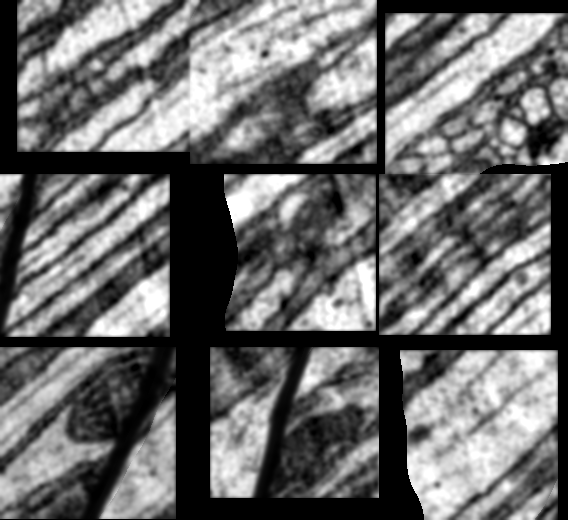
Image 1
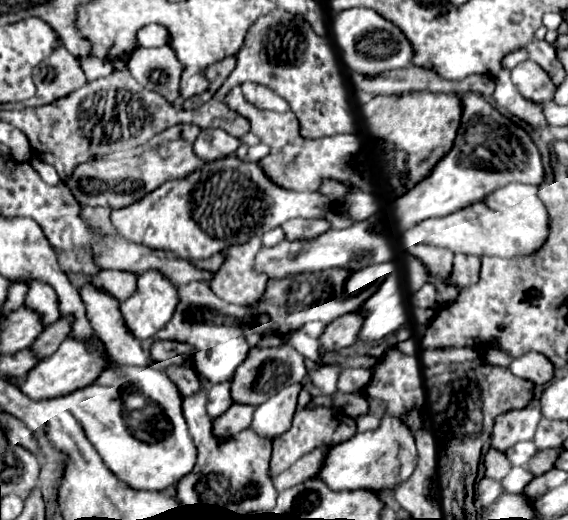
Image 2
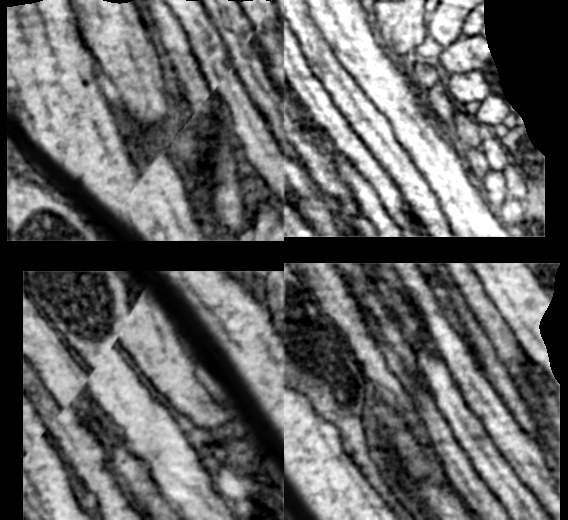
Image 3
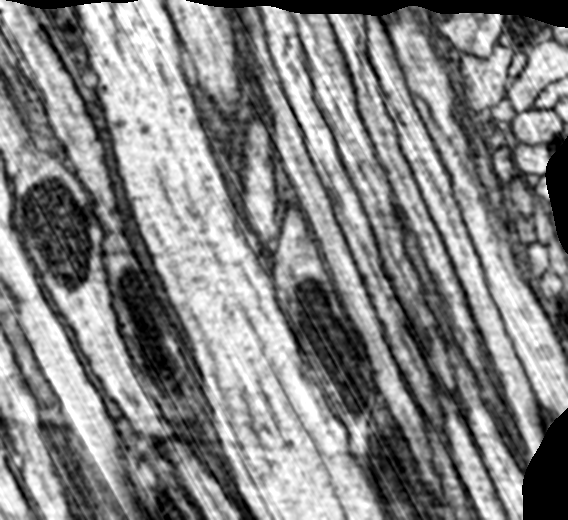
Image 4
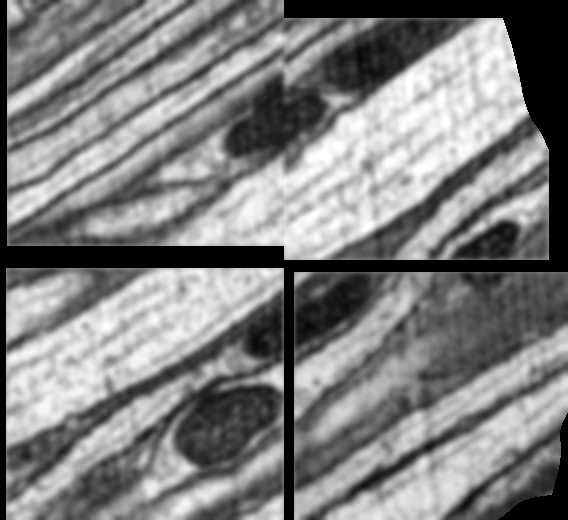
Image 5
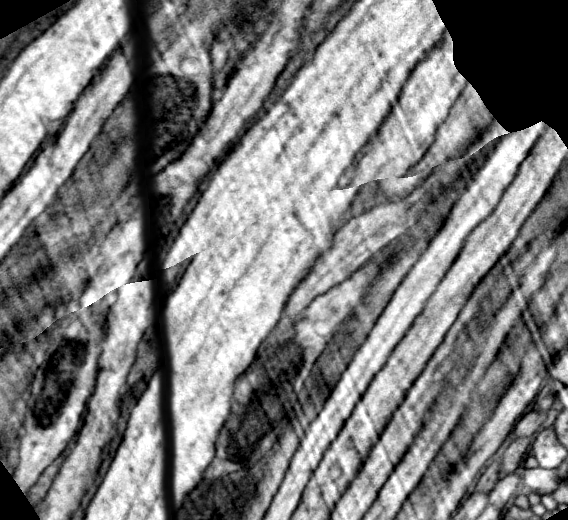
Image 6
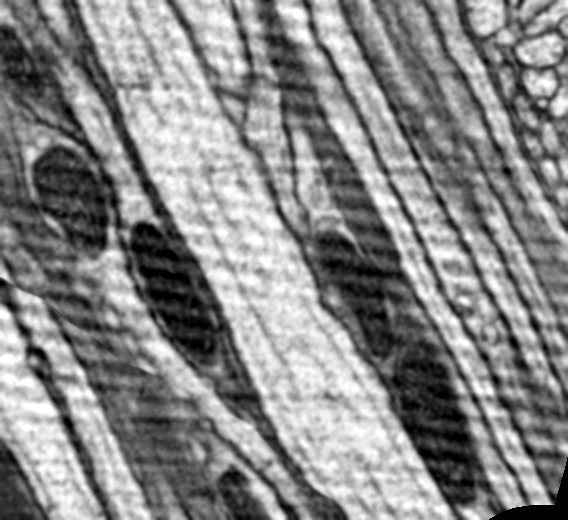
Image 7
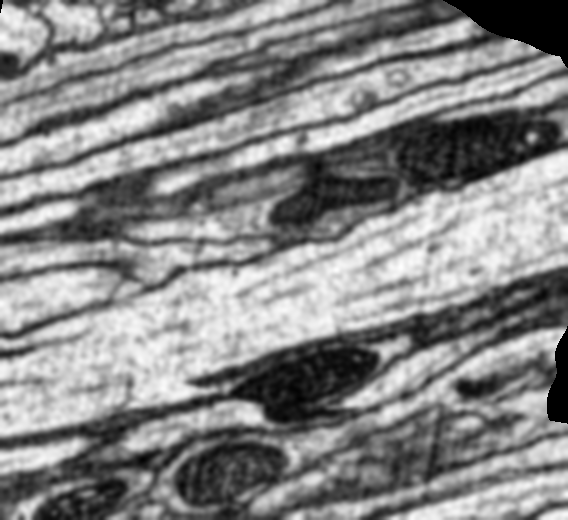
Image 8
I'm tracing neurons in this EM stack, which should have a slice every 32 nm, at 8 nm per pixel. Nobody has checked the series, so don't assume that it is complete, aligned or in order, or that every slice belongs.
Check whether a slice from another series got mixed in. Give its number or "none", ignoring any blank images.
2

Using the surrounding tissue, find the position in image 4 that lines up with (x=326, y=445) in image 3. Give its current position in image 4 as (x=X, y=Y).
(x=332, y=442)

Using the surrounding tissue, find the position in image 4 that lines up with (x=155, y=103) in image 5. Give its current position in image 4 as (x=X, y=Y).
(x=364, y=219)

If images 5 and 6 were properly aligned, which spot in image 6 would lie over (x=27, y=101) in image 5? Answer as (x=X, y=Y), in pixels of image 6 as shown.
(x=512, y=298)

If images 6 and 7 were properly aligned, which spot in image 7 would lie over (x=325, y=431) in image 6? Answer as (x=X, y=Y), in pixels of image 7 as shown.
(x=413, y=254)

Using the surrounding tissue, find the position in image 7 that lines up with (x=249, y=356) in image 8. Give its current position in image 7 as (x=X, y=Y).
(x=189, y=238)

